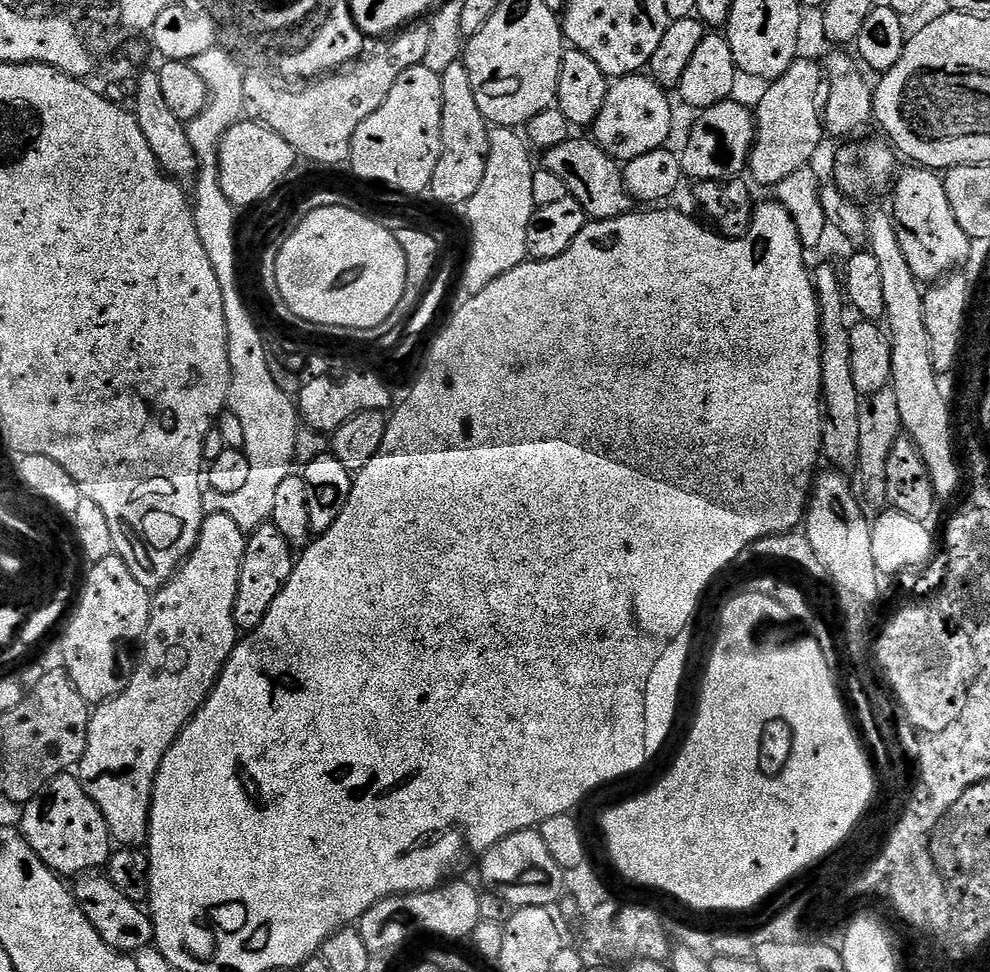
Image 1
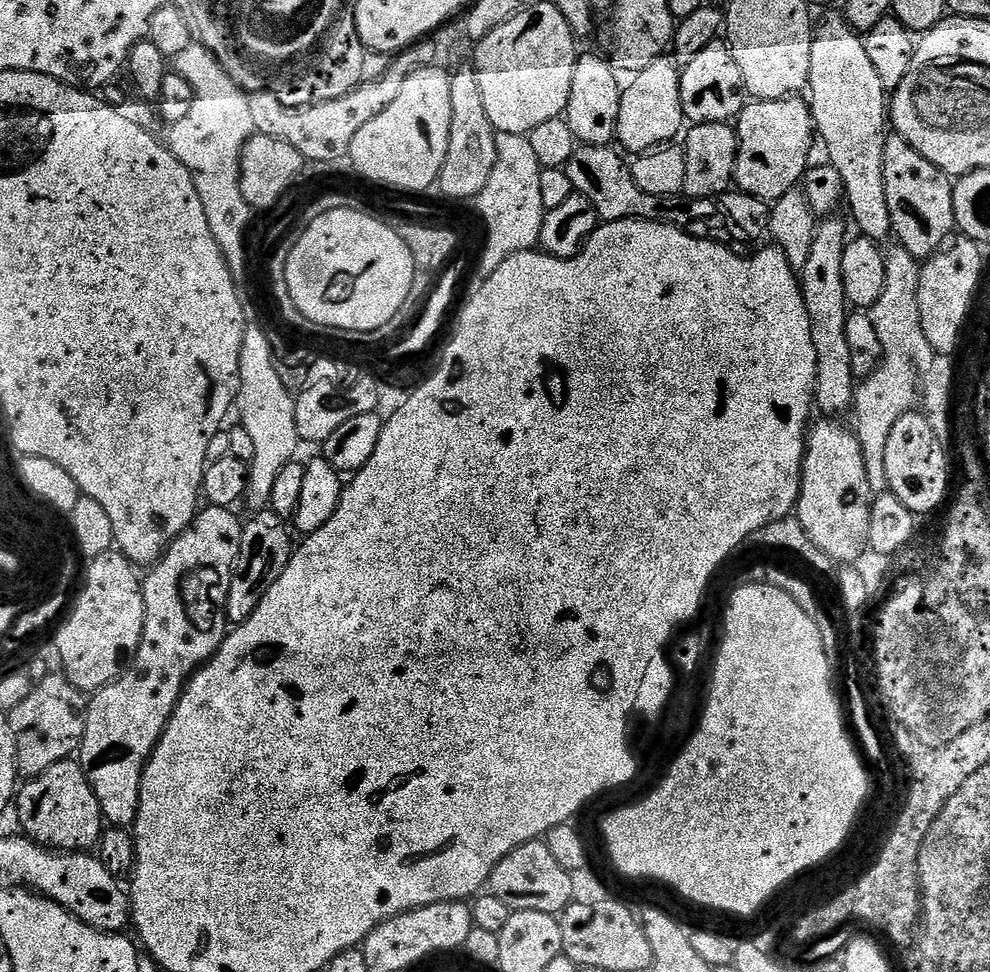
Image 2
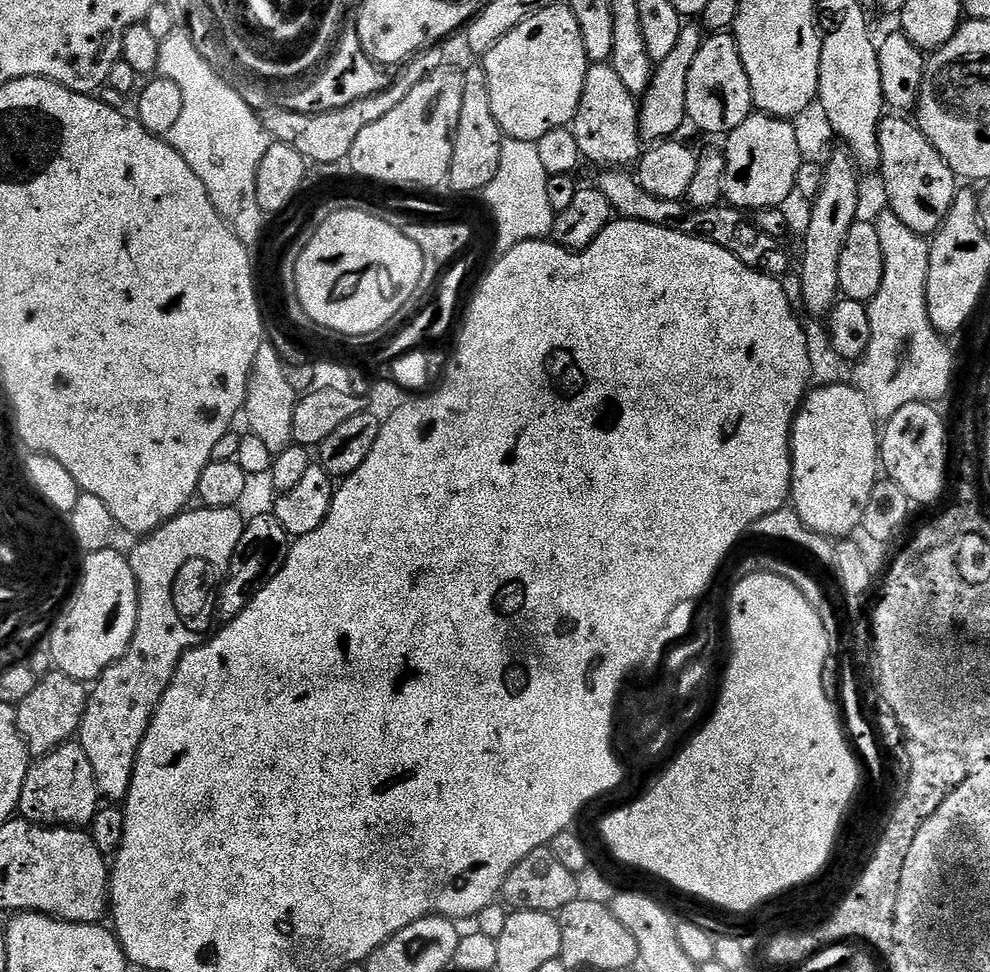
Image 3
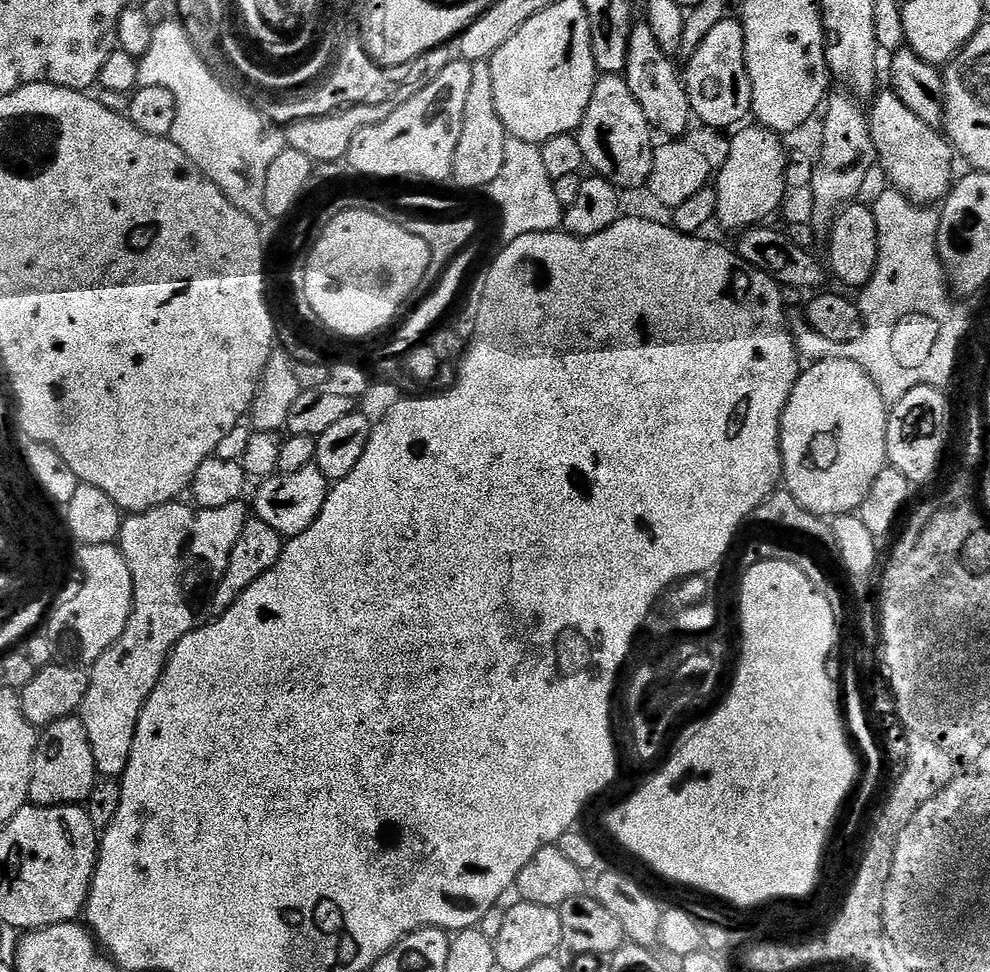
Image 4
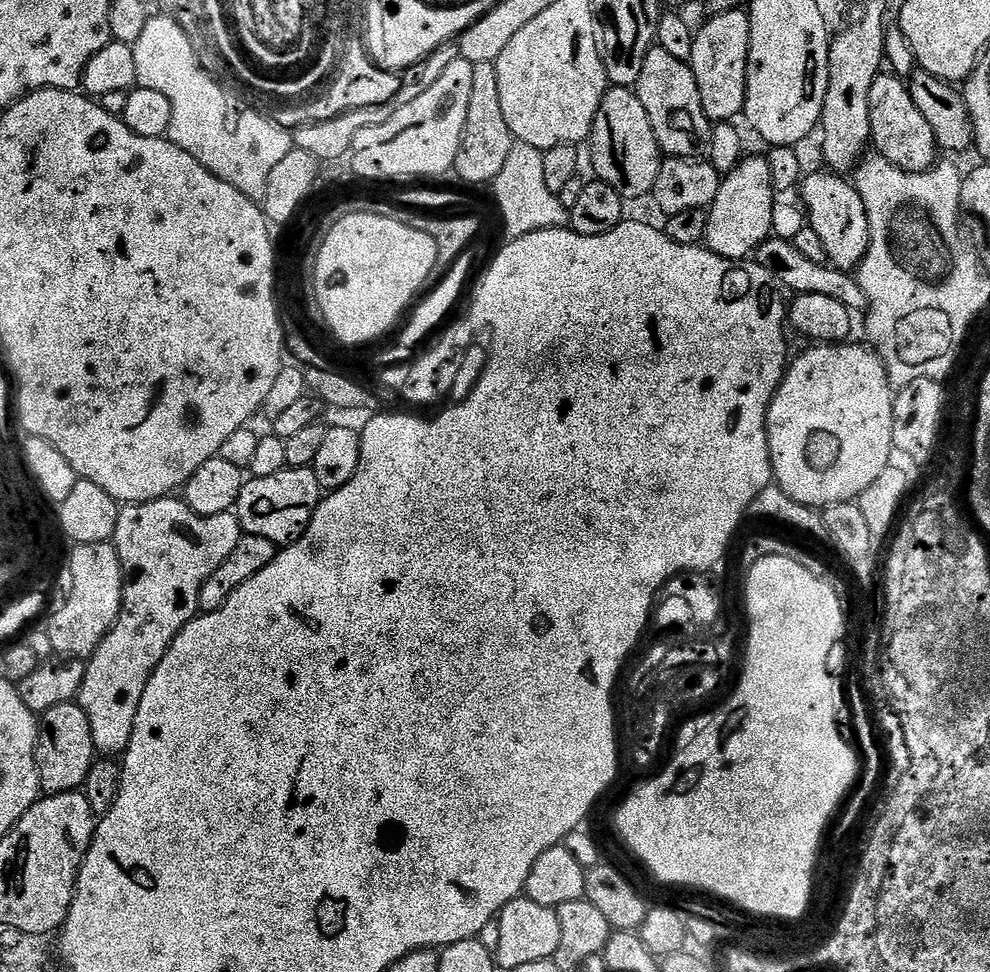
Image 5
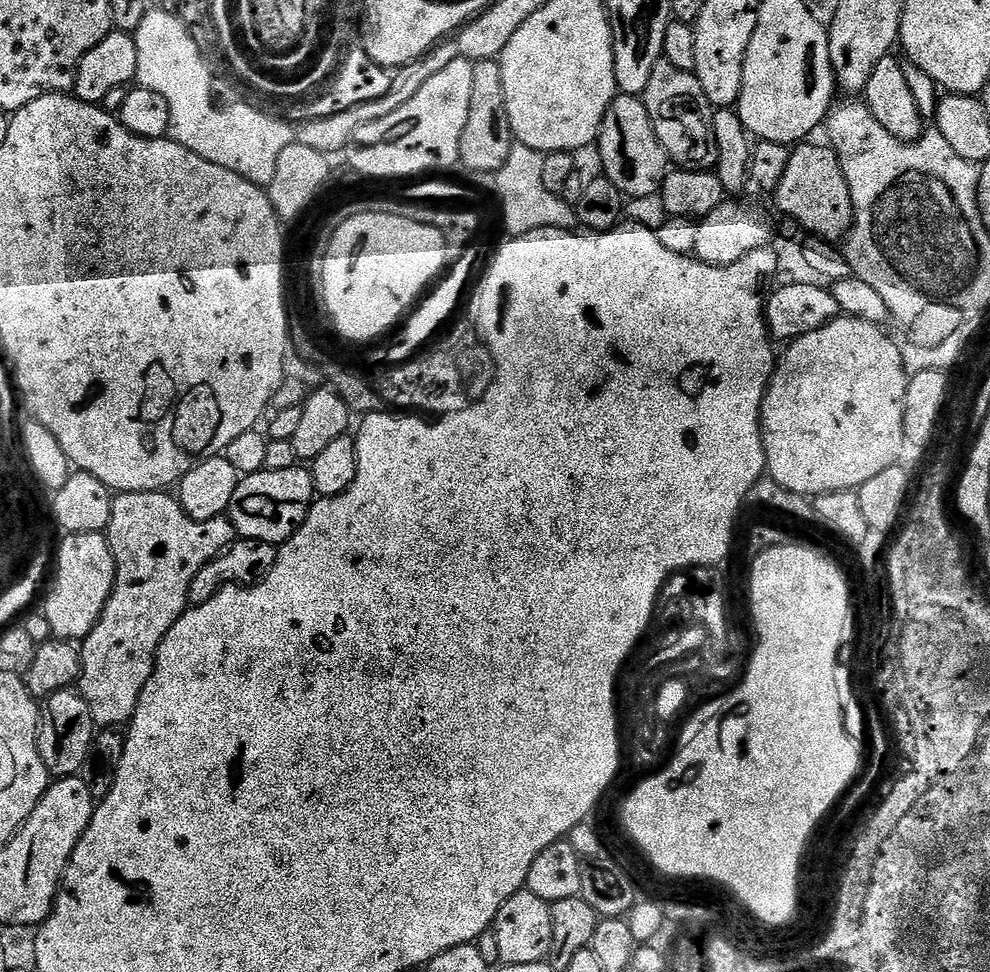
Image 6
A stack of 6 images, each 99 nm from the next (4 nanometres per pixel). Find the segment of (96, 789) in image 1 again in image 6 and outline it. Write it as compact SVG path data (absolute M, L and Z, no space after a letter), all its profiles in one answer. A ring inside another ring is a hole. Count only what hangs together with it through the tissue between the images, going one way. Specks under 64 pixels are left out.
M167 491L162 492L121 492L113 499L112 513L108 523L107 537L116 563L116 581L110 598L102 610L102 618L90 630L90 634L80 644L80 678L78 691L90 706L92 721L97 729L120 728L131 721L140 701L146 682L156 665L156 655L162 646L162 638L170 634L170 626L178 622L180 615L188 611L190 605L190 582L194 574L206 566L215 556L225 552L232 541L237 539L236 528L224 516L210 522L198 522L182 510L179 499Z

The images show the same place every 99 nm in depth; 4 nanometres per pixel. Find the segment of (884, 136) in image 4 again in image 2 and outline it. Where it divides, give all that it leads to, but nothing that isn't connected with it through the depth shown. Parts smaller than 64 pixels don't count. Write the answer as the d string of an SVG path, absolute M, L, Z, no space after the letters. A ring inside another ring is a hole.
M889 135L884 142L884 181L886 202L890 206L892 236L917 261L935 256L949 243L956 228L954 218L953 181L934 162L926 162L910 142L900 136ZM949 235L949 236L948 236Z

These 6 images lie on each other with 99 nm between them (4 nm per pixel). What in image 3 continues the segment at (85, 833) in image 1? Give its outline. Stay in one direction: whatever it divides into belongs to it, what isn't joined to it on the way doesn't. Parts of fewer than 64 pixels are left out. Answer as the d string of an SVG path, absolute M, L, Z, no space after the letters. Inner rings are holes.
M69 742L39 757L29 767L20 795L19 815L32 824L45 826L88 826L102 806L94 766L79 742Z

